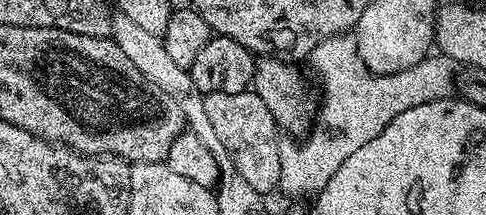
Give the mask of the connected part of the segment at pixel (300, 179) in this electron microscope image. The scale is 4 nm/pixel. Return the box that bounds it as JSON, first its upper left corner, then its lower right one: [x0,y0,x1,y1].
[278,33,456,196]

